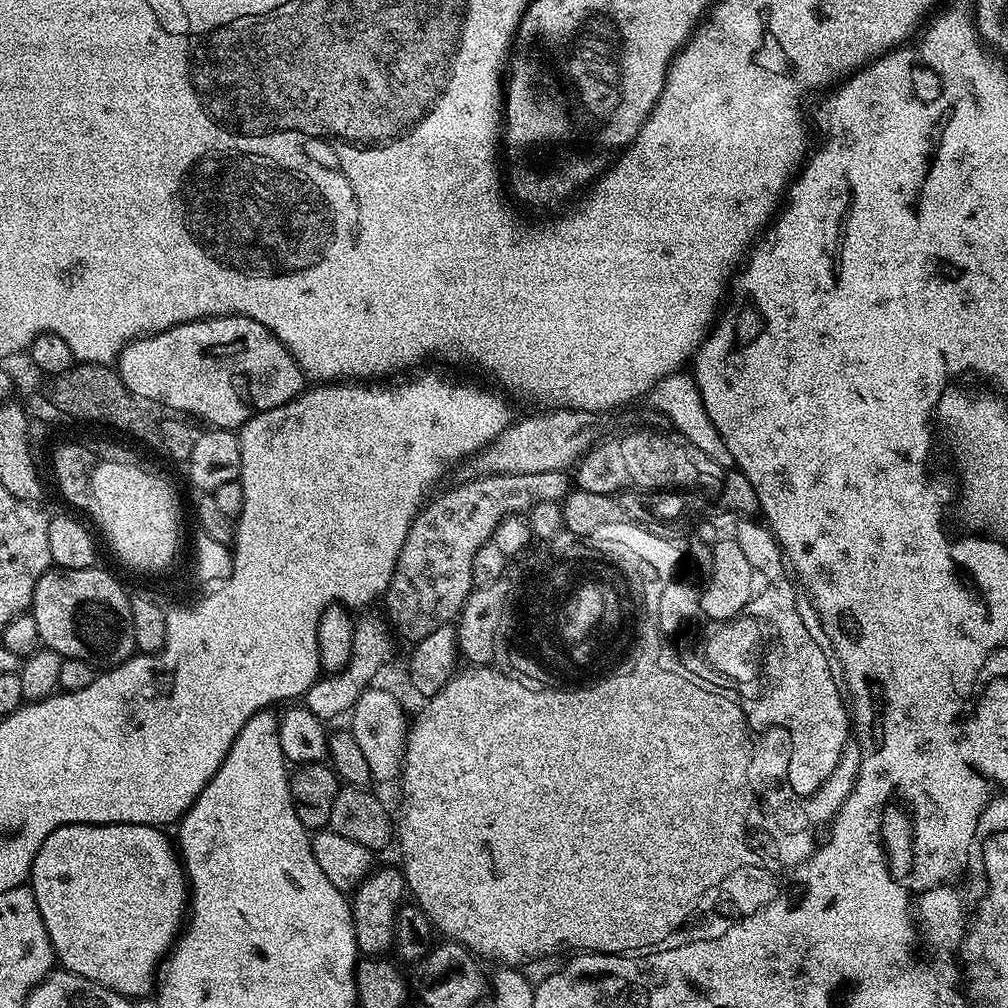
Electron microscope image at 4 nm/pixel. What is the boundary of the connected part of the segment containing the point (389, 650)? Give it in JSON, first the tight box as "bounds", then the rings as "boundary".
{"bounds":[304,615,396,721],"boundary":[[[383,615],[366,616],[361,621],[358,620],[354,630],[350,662],[340,672],[321,675],[304,695],[305,707],[322,721],[331,721],[330,718],[351,711],[361,694],[367,691],[375,681],[373,679],[392,658],[396,636]]]}

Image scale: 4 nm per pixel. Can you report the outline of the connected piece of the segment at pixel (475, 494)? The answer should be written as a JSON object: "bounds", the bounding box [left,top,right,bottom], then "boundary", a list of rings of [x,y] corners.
{"bounds":[384,471,572,642],"boundary":[[[547,471],[543,474],[512,474],[512,475],[490,475],[490,476],[479,476],[467,479],[463,481],[462,485],[440,495],[436,500],[431,499],[425,506],[417,513],[417,516],[411,524],[410,530],[407,532],[406,542],[403,543],[402,552],[399,554],[398,562],[395,564],[394,574],[391,576],[390,586],[387,588],[384,595],[384,603],[386,602],[389,610],[386,611],[389,623],[395,628],[395,631],[402,637],[409,640],[409,642],[415,642],[421,640],[422,637],[428,634],[434,633],[438,630],[439,626],[444,626],[452,621],[455,621],[460,614],[461,609],[464,608],[465,600],[469,597],[475,585],[473,578],[473,562],[477,556],[478,550],[482,545],[491,541],[493,533],[496,532],[496,527],[506,517],[511,515],[519,515],[527,513],[527,511],[540,502],[554,501],[559,503],[563,501],[565,496],[571,491],[572,482],[569,475],[563,471]]]}

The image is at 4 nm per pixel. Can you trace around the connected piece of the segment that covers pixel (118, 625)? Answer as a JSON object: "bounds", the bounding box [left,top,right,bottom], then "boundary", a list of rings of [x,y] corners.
{"bounds":[30,566,138,670],"boundary":[[[52,566],[42,574],[42,578],[38,578],[38,582],[34,586],[30,615],[34,618],[34,622],[38,622],[38,634],[40,635],[40,642],[43,647],[54,650],[59,656],[63,656],[65,660],[81,660],[82,662],[91,664],[97,670],[107,670],[109,668],[117,668],[119,664],[126,662],[131,656],[137,655],[138,649],[134,642],[134,618],[130,618],[131,605],[132,601],[129,593],[124,593],[123,586],[103,566],[87,568],[86,570],[70,570],[69,568]]]}

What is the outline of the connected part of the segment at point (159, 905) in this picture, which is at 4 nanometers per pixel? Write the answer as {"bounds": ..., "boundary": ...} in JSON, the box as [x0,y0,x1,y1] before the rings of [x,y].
{"bounds":[30,824,190,998],"boundary":[[[67,824],[54,830],[46,838],[46,842],[42,842],[32,863],[30,887],[38,902],[38,914],[42,914],[42,922],[52,943],[55,959],[63,971],[90,978],[90,982],[99,982],[120,996],[141,998],[147,997],[153,991],[158,980],[158,969],[182,931],[182,925],[186,920],[186,905],[190,900],[188,881],[184,875],[184,866],[178,855],[177,845],[170,839],[169,833],[167,836],[164,832],[167,831],[151,824]]]}

